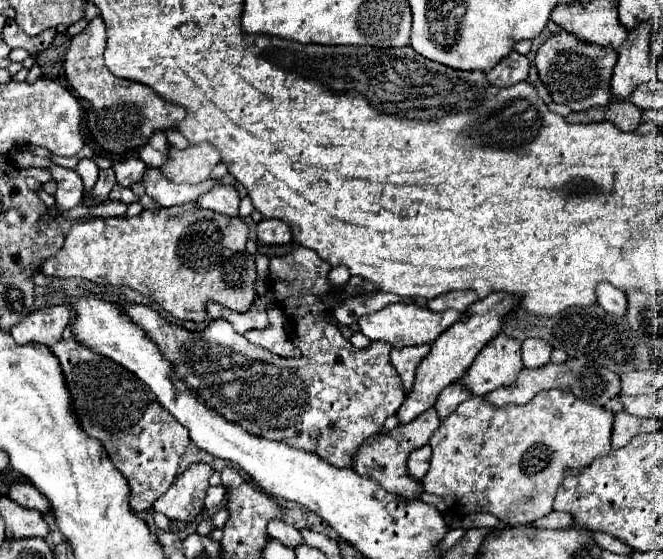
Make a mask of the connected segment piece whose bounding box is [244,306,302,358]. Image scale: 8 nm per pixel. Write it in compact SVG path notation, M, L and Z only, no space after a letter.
M270 306L268 308L268 328L264 330L248 330L244 336L252 342L258 344L282 358L300 358L302 352L292 344L290 334L284 330L286 316L280 306Z

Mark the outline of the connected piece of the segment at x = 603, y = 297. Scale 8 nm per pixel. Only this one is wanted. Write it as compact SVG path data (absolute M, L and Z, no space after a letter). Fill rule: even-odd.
M600 282L596 286L596 298L598 304L602 304L602 308L606 308L606 312L616 314L616 316L624 316L626 314L626 294L622 290L618 290L616 286L608 284L608 282Z

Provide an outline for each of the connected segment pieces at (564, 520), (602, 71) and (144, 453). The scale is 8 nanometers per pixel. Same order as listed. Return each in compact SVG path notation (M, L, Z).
M550 512L546 514L542 520L536 520L530 526L540 526L540 528L566 528L566 526L574 526L574 520L570 514L564 512Z
M566 30L550 36L536 54L536 68L542 84L548 88L556 104L566 104L570 110L588 110L594 106L606 106L610 96L610 76L616 64L616 52L612 48L594 48L594 44L578 44Z
M74 338L60 340L50 348L50 352L62 366L66 386L70 388L74 414L82 430L102 442L110 460L126 478L130 488L130 510L150 510L154 500L158 500L172 486L178 474L180 458L190 444L188 430L178 424L174 416L166 412L166 408L162 408L152 390L138 380L138 376L114 360L92 352Z

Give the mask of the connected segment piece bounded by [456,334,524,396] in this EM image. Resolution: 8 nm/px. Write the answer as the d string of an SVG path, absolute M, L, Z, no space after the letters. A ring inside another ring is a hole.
M498 334L482 348L472 366L456 382L474 396L484 396L498 386L514 384L518 372L524 368L520 358L520 344L522 342L516 338Z

